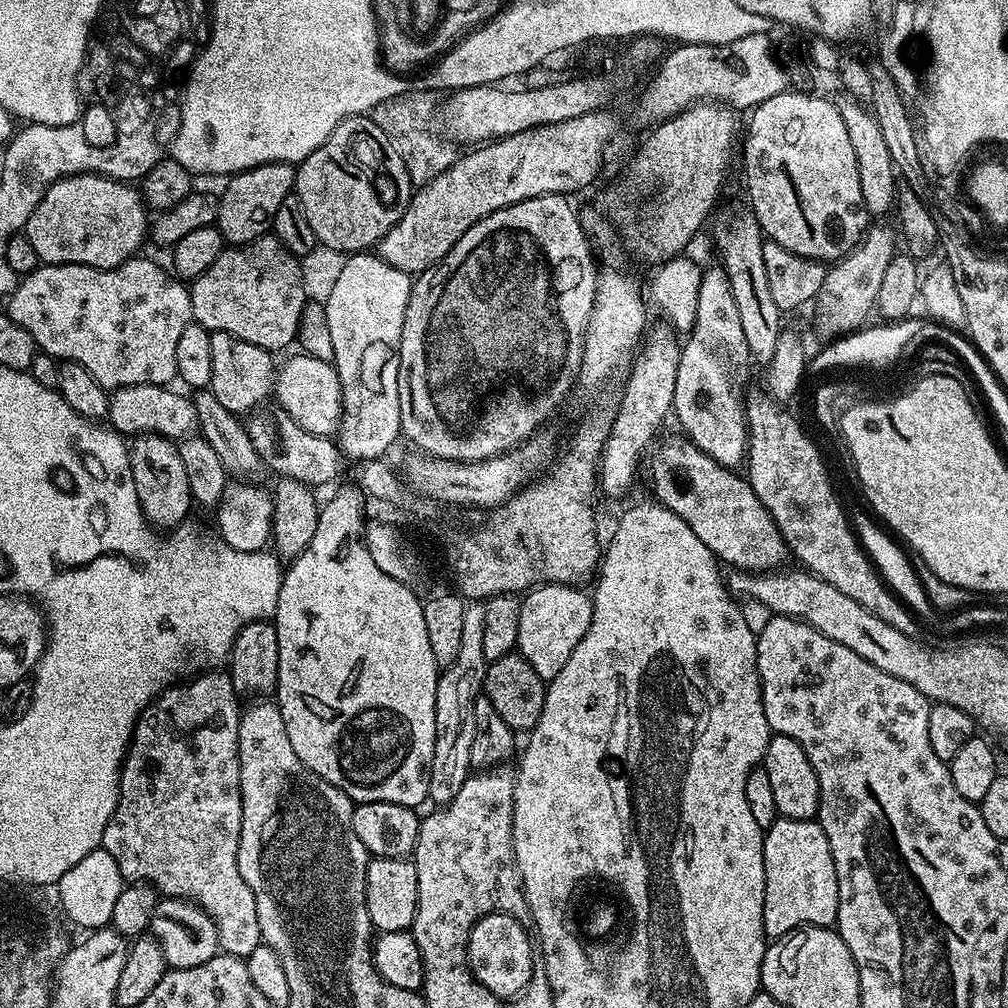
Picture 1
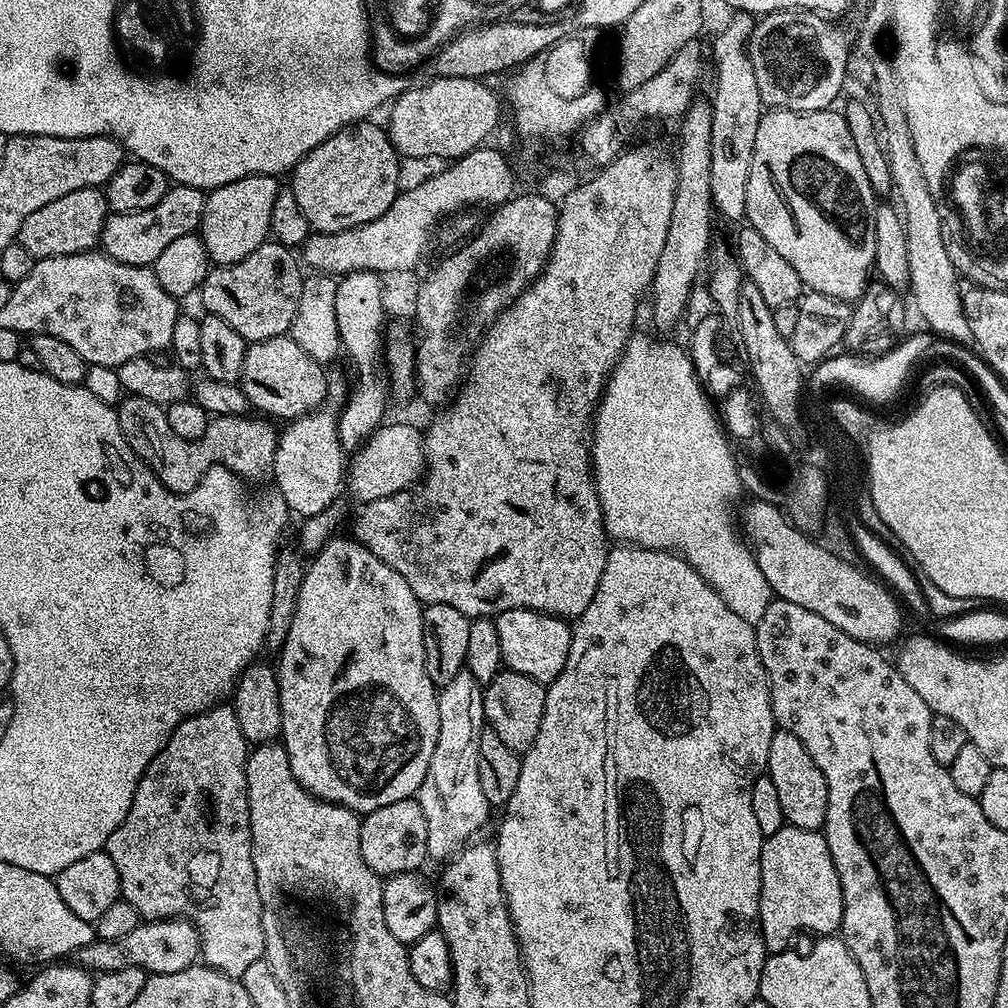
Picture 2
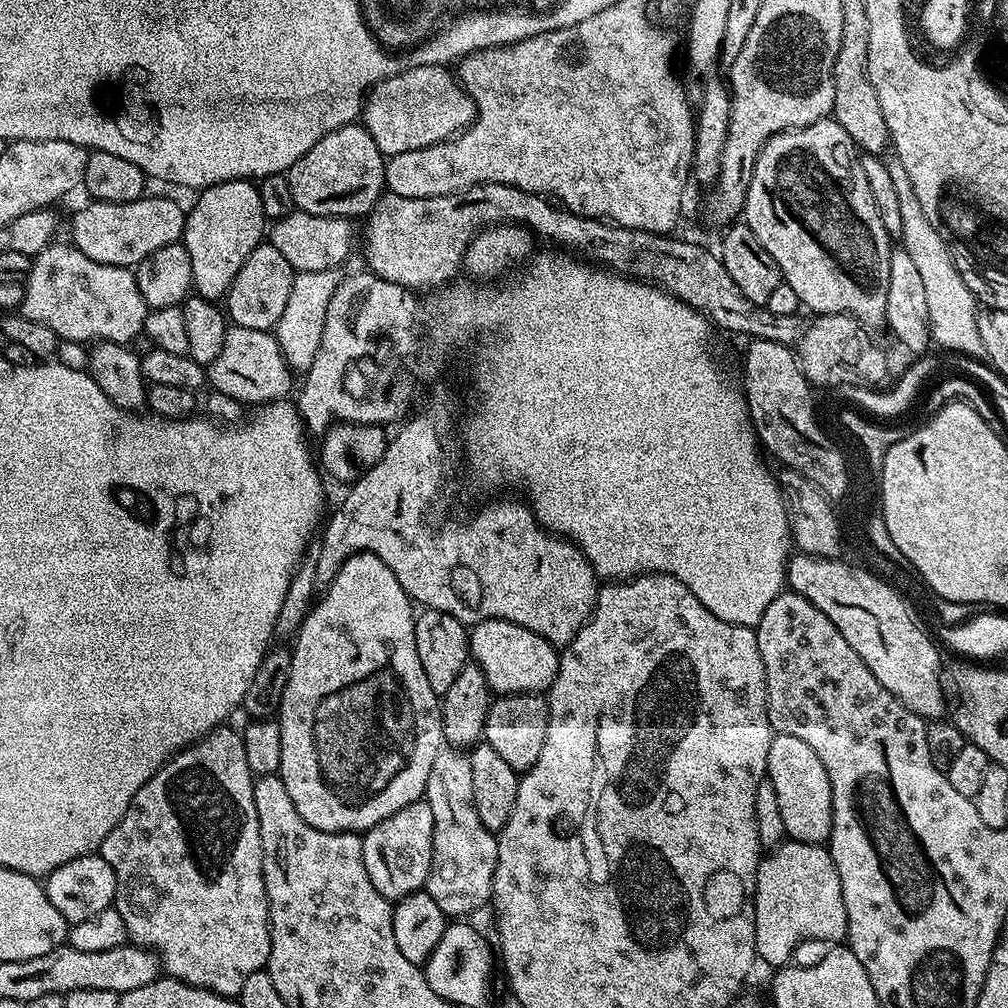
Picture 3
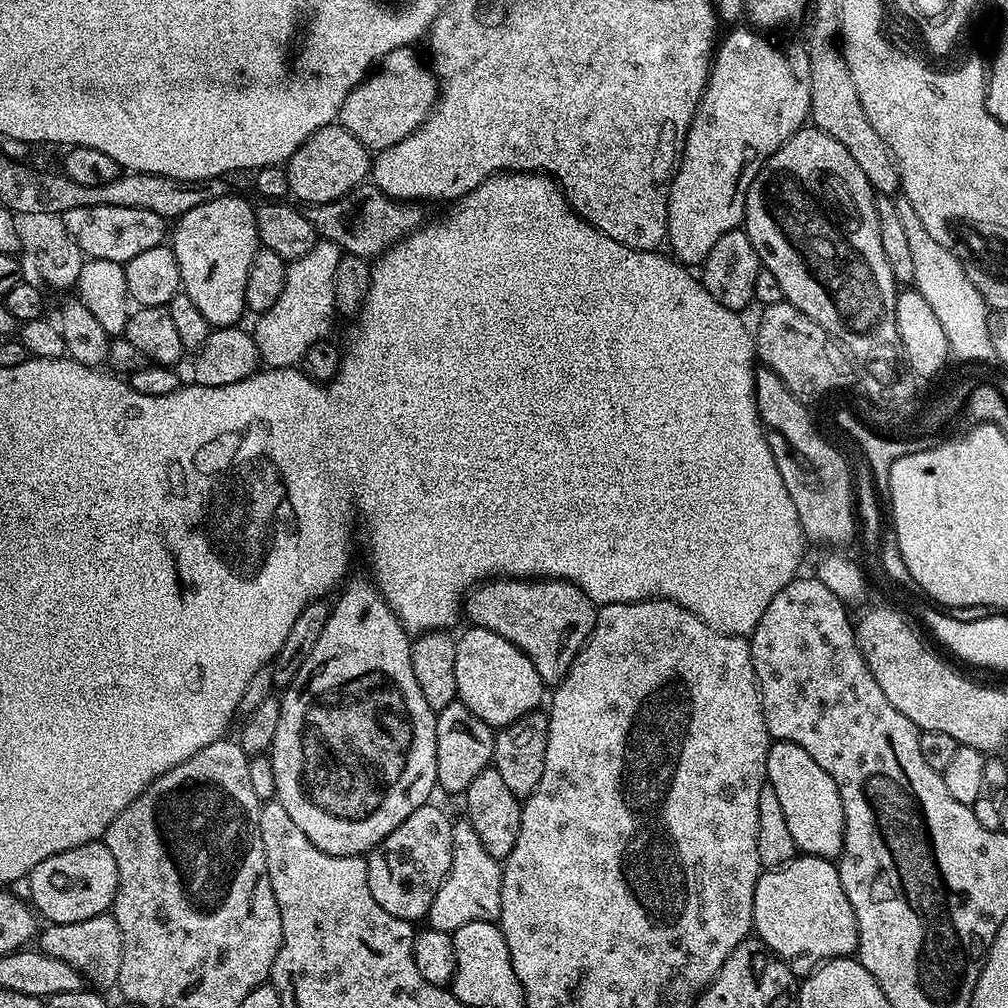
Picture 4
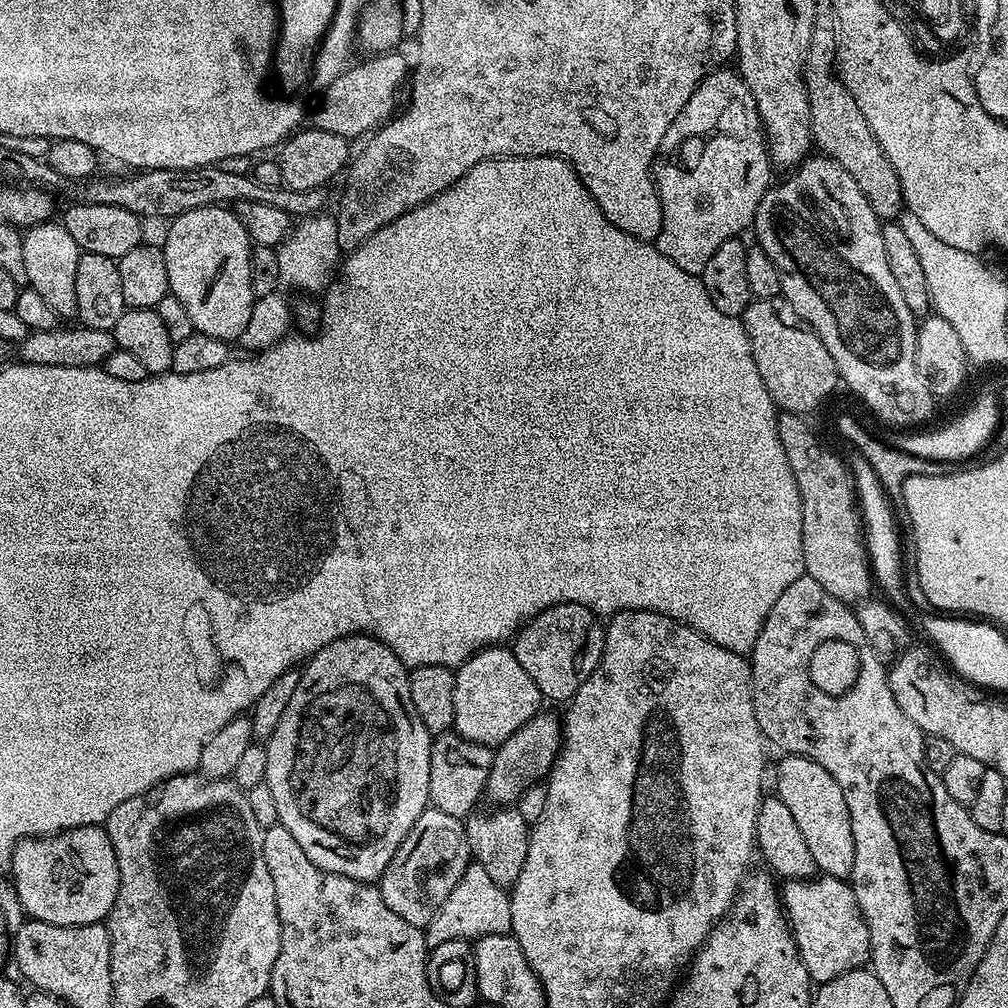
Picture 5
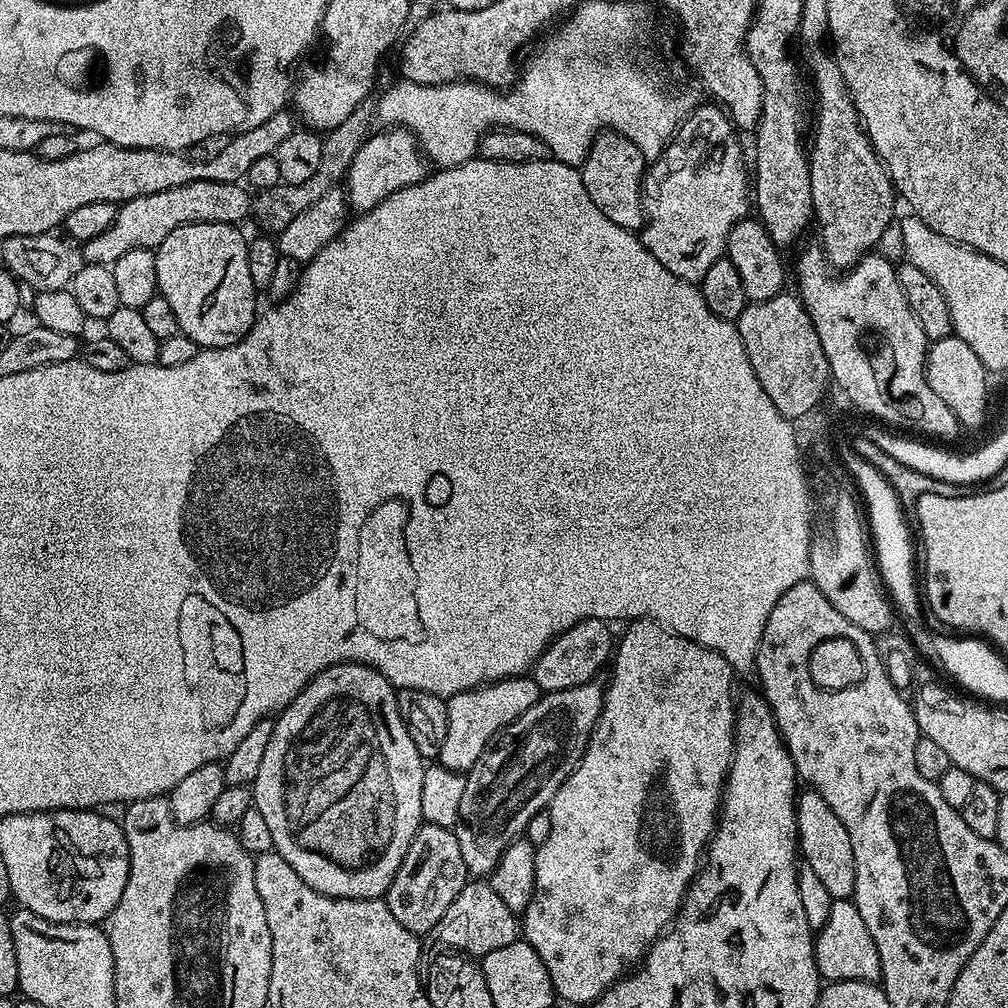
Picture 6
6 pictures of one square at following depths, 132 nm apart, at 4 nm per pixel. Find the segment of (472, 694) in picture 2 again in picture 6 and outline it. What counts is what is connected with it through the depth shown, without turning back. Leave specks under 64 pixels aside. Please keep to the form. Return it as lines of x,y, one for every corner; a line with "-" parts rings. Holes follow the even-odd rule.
469,882
464,885
458,898
450,902
450,910
446,910
446,914
442,914
436,923
434,936
449,949
482,958
490,954
490,950
510,946
518,939
518,916
509,910
502,898
498,898
498,894
494,894
491,883

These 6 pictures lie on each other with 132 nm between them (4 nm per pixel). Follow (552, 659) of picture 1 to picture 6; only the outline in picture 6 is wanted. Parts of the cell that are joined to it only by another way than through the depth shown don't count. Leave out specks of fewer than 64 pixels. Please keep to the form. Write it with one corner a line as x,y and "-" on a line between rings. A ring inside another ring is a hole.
525,674
447,697
448,729
446,742
442,742
440,747
439,763
452,772
467,773
488,751
498,734
503,733
509,724
514,723
523,712
530,710
530,706
540,701
541,695
542,689
536,685
536,681
531,675

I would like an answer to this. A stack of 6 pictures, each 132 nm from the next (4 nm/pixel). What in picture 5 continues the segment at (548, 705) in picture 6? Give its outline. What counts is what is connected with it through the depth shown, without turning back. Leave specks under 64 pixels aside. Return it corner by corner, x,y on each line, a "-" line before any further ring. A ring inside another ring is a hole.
537,714
533,716
530,722
526,722
520,729
517,730
514,734
510,734
510,738
506,738
506,742
502,742
498,747
493,751
492,754
492,765
490,766
490,772
488,774
488,781
484,787
487,799
492,799
491,802
496,806
512,806
515,805
516,801
519,800
520,795
527,790
527,788
533,787
537,782
543,781
547,777
548,773
552,770
552,763
556,760
556,756
560,753
560,745
562,743
562,724
559,719
556,720
552,716
544,716
545,714

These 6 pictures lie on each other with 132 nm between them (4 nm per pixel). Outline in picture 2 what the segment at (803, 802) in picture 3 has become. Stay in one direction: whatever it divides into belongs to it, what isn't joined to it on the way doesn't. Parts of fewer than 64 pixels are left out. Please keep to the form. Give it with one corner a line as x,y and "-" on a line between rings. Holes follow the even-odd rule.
777,730
772,735
766,774
778,789
785,825
802,830
823,829
828,805
826,778
822,770
818,770
814,758
810,758
810,750
806,750
806,746
802,746
794,734

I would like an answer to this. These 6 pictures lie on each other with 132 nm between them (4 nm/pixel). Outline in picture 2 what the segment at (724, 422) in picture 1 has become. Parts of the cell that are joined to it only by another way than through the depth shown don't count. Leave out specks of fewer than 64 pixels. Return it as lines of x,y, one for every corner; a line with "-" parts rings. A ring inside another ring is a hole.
733,11
724,32
716,36
710,48
710,60
716,63
716,93
710,96
710,194
715,215
724,220
745,219
746,182
750,182
750,162
754,162
754,137
766,105
758,94
758,80
748,57
748,43
756,29
757,17
750,12

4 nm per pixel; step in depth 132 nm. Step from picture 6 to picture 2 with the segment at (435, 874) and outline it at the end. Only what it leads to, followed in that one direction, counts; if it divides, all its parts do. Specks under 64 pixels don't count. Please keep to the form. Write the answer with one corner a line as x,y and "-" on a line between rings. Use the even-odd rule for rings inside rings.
409,798
390,802
390,806
382,806
367,813
360,821
360,841
362,858
366,858
366,866
370,866
370,870
374,870
381,878
423,869
423,864
428,860
428,843
426,814
422,814
419,799

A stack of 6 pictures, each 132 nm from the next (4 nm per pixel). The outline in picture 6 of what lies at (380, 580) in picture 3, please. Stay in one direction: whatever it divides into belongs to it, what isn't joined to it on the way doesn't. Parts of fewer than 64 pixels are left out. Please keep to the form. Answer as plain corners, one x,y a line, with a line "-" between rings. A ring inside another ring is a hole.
335,664
322,670
275,717
270,742
262,754
258,774
250,785
254,807
260,811
262,818
266,818
274,851
282,854
282,858
286,858
286,862
294,866
294,874
298,874
298,878
302,878
306,886
318,890
324,896
343,900
379,900
387,897
388,888
402,866
402,858
406,858
406,850
410,850
410,842
423,821
422,786
426,764
404,725
396,693
397,689
392,687
392,683
382,673
366,664

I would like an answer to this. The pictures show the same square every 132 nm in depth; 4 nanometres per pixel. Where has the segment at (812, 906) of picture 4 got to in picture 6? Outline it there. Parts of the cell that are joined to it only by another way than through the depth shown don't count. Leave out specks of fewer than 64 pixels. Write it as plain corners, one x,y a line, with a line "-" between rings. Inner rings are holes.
851,899
833,900
830,918
826,918
826,926
822,926
815,933
814,943
816,971
825,981
880,980
878,946
874,938
870,938
870,930
866,930
866,922
862,922
862,914
858,914
858,906

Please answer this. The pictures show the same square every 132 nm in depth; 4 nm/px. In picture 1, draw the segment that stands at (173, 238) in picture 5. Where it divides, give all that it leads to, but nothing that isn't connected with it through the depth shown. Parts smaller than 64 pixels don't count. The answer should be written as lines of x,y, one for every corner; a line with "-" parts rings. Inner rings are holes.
263,164
245,172
237,172
227,181
224,193
219,193
218,214
215,227
220,229
229,245
249,244
260,236
272,232
274,214
287,196
293,195
296,187
296,168
291,164

